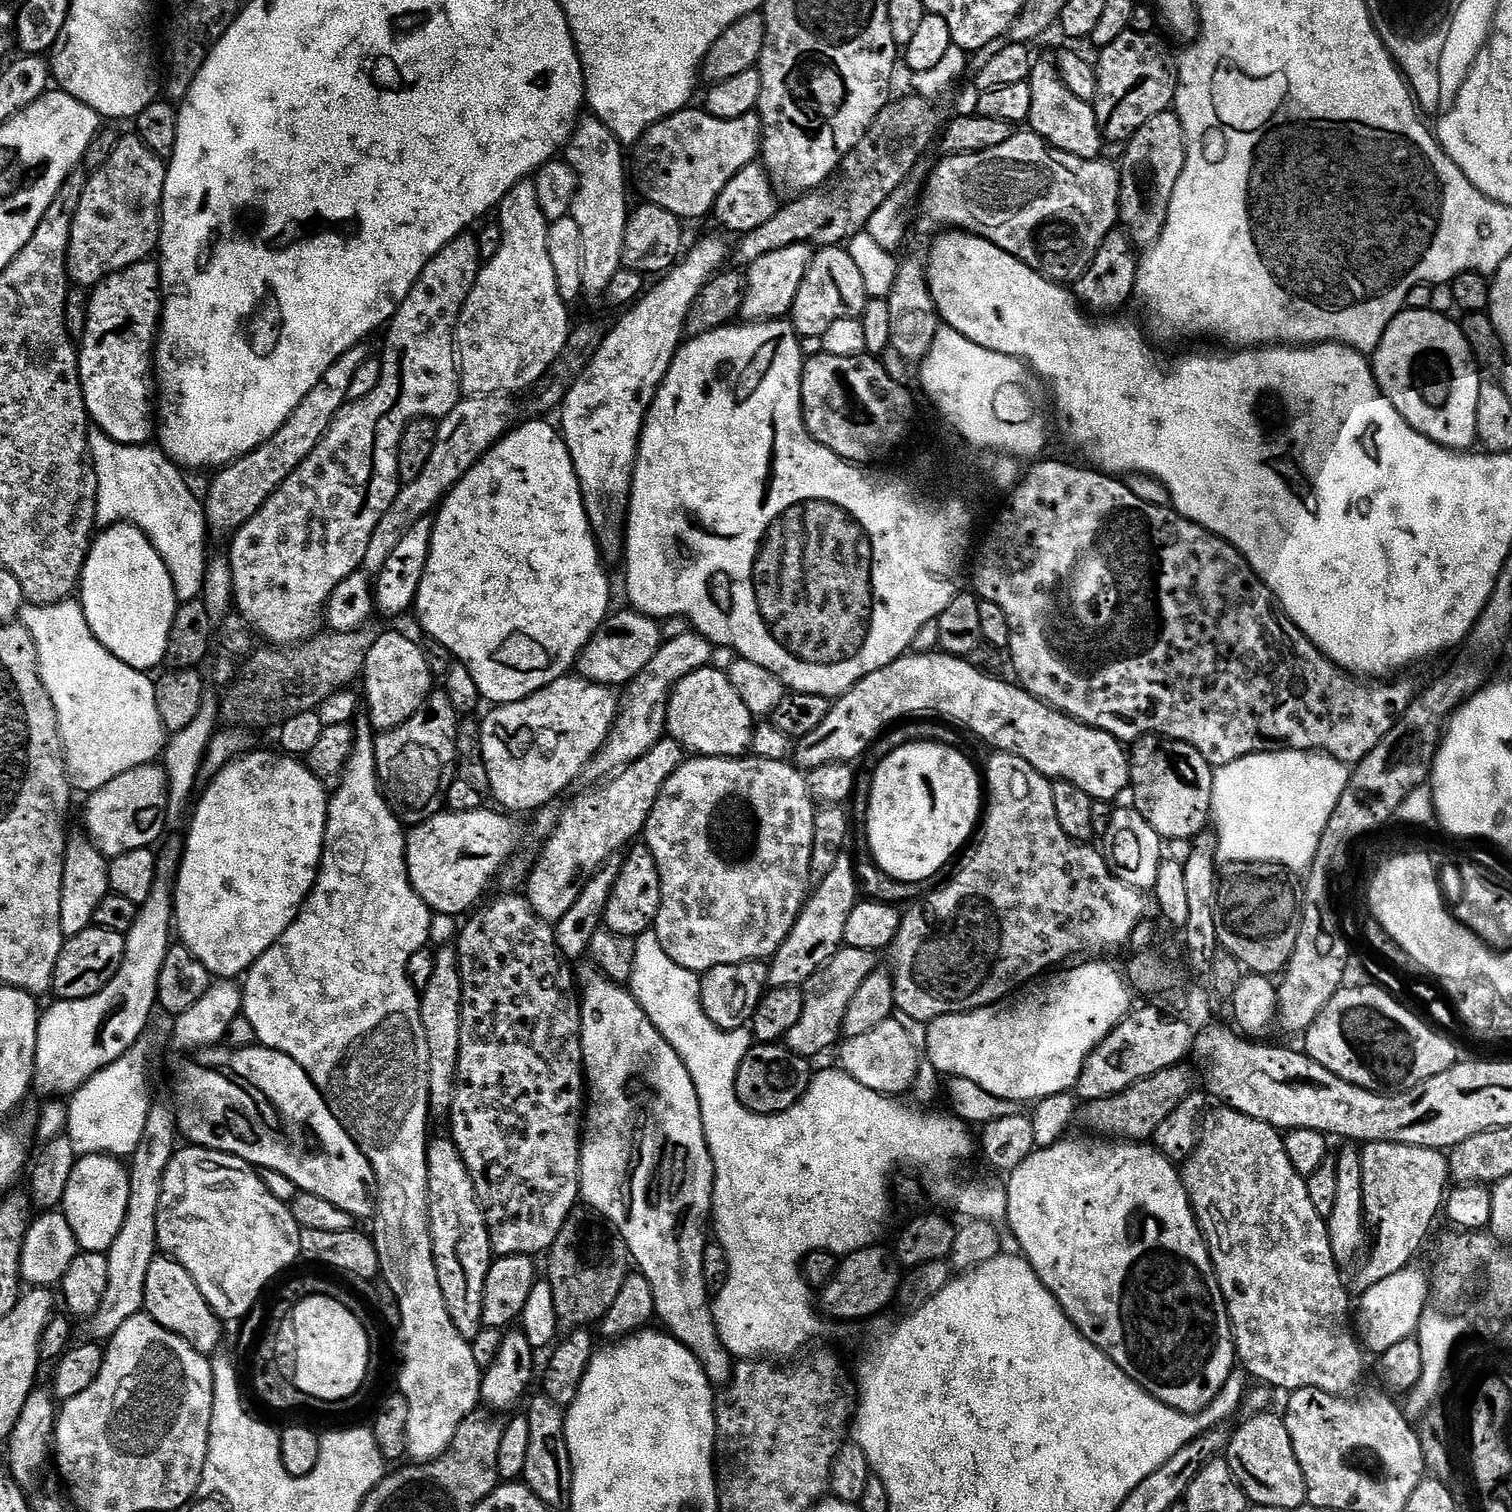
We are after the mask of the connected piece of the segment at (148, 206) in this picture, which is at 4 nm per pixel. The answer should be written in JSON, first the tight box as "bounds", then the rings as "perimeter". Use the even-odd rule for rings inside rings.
{"bounds":[68,135,168,289],"perimeter":[[[131,135],[117,142],[108,164],[89,175],[78,202],[68,243],[68,278],[75,287],[95,289],[107,276],[149,259],[160,243],[160,207],[168,169],[139,135]]]}

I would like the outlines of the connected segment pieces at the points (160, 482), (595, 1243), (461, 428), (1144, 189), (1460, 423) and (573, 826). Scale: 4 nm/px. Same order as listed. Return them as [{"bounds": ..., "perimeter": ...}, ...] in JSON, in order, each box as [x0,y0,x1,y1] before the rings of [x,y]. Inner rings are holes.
[{"bounds":[88,428,209,604],"perimeter":[[[101,428],[88,429],[88,454],[98,478],[98,498],[96,499],[96,523],[101,529],[108,530],[123,523],[133,524],[139,532],[158,550],[162,562],[172,571],[172,581],[176,587],[176,598],[180,604],[201,599],[204,591],[204,574],[209,561],[204,560],[204,532],[209,531],[206,508],[192,493],[190,485],[184,481],[185,473],[173,464],[159,447],[143,444],[119,444],[112,440]]]},{"bounds":[546,1216,630,1330],"perimeter":[[[569,1216],[546,1256],[546,1280],[553,1287],[557,1322],[564,1330],[580,1330],[576,1328],[595,1325],[603,1320],[610,1306],[614,1306],[614,1298],[618,1298],[622,1282],[630,1274],[630,1257],[623,1238],[599,1219],[588,1216]]]},{"bounds":[363,398,513,574],"perimeter":[[[464,398],[449,416],[439,421],[434,454],[430,454],[430,462],[426,462],[426,470],[422,470],[422,474],[418,474],[414,482],[401,487],[394,506],[390,506],[382,522],[378,522],[378,530],[374,530],[374,538],[370,538],[370,546],[366,546],[363,571],[379,574],[386,566],[390,554],[394,554],[394,550],[397,549],[398,542],[402,542],[402,538],[406,538],[406,534],[414,530],[418,521],[431,517],[453,486],[505,436],[513,423],[511,422],[512,404],[508,400],[511,399]]]},{"bounds":[1118,110,1186,250],"perimeter":[[[1169,110],[1150,118],[1126,141],[1124,161],[1119,161],[1120,212],[1118,224],[1123,235],[1137,249],[1148,250],[1155,244],[1166,226],[1170,214],[1170,198],[1186,162],[1186,140],[1182,124],[1175,111]]]},{"bounds":[1371,308,1481,449],"perimeter":[[[1411,308],[1392,319],[1380,345],[1371,353],[1376,385],[1414,430],[1443,448],[1471,449],[1471,444],[1477,443],[1481,369],[1455,319],[1447,320],[1442,313],[1428,308]]]},{"bounds":[526,738,686,920],"perimeter":[[[665,738],[654,745],[652,751],[646,753],[641,760],[636,760],[619,776],[600,786],[605,788],[600,788],[589,796],[578,797],[562,812],[540,861],[533,868],[531,865],[526,876],[528,905],[541,920],[561,920],[574,906],[574,902],[578,902],[589,880],[611,861],[608,859],[619,848],[627,849],[633,843],[631,840],[643,833],[644,824],[650,818],[654,802],[660,797],[662,786],[666,786],[670,774],[674,774],[674,770],[678,770],[685,759],[686,753],[680,743]]]}]

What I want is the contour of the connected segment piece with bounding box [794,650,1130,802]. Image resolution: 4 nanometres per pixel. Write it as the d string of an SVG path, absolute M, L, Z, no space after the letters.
M939 650L915 652L862 678L839 697L822 726L795 745L795 767L809 773L827 764L852 764L891 724L929 712L969 728L978 739L993 744L997 753L1030 762L1034 770L1053 782L1064 780L1078 786L1093 801L1112 800L1123 792L1125 795L1130 784L1129 753L1115 736L1073 720L1015 683L1007 684L979 672L971 659L949 656Z

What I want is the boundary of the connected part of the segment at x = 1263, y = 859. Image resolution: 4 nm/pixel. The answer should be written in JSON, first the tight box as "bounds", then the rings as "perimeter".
{"bounds":[1212,750,1350,869],"perimeter":[[[1291,750],[1256,752],[1230,764],[1221,764],[1214,772],[1212,815],[1216,836],[1216,854],[1233,864],[1279,864],[1281,868],[1311,869],[1320,839],[1348,785],[1350,768],[1332,756]]]}

